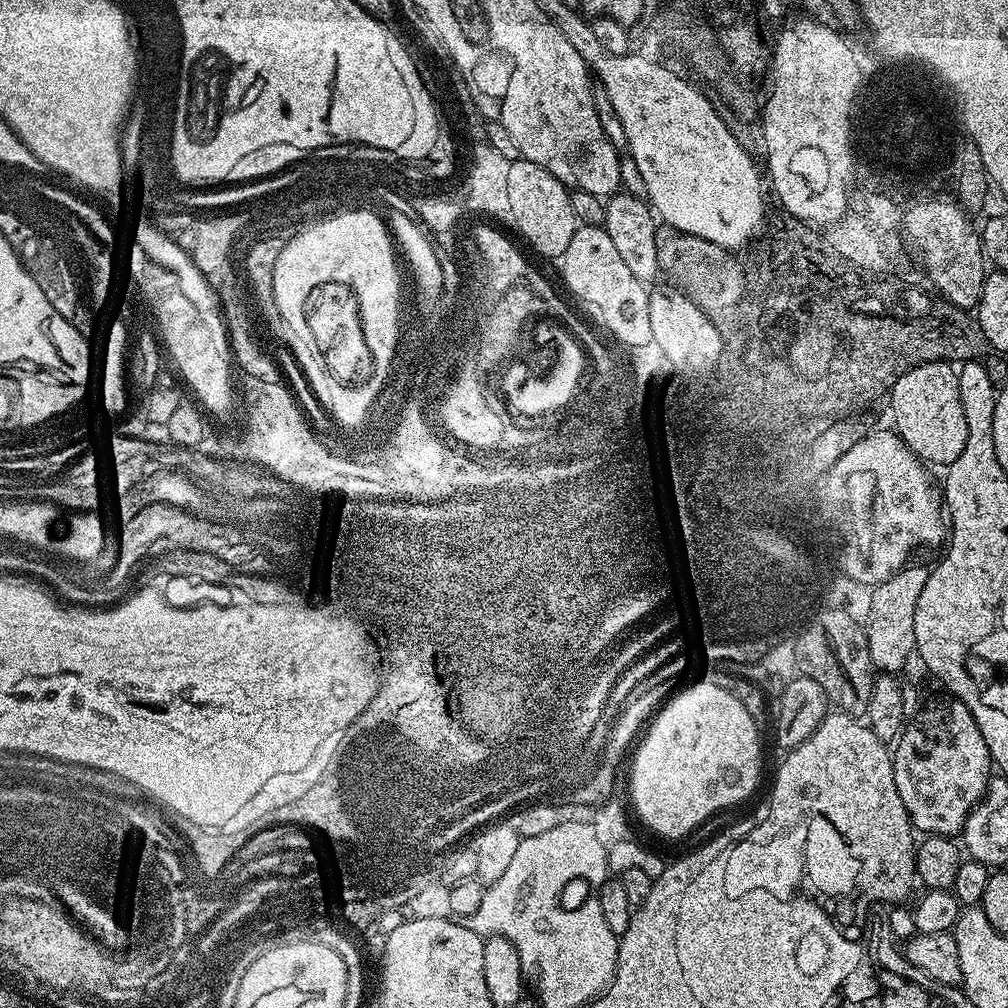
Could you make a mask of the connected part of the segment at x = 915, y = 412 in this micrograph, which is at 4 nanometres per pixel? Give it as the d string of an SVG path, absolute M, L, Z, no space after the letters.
M932 361L909 369L894 382L891 400L896 435L925 465L947 466L962 454L962 446L966 446L966 414L962 410L960 377L951 363Z

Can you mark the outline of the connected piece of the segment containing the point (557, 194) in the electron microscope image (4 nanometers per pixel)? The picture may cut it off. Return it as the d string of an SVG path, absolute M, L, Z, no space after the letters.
M523 158L512 161L506 185L511 209L514 210L515 231L524 235L525 242L538 255L552 258L561 256L570 238L574 238L574 230L578 226L569 189L558 178L554 178L554 174Z

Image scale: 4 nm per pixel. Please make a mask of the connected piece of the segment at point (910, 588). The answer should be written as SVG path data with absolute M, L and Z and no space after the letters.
M907 565L889 580L874 587L872 607L868 612L864 629L873 667L886 674L899 673L898 670L915 651L914 609L923 587L926 586L929 569L914 565Z

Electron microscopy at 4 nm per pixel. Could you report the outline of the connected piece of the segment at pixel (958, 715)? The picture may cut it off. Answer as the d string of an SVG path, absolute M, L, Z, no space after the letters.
M947 699L925 703L905 723L894 744L892 769L894 786L898 786L913 829L920 834L952 838L963 833L964 819L984 797L994 765L986 738L982 738L982 730L978 730L968 707L961 700Z

